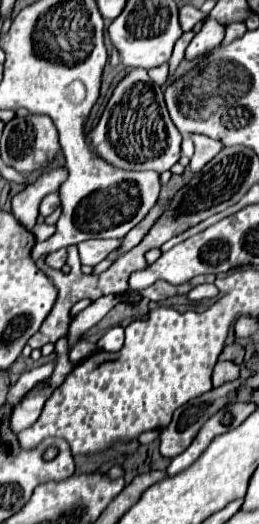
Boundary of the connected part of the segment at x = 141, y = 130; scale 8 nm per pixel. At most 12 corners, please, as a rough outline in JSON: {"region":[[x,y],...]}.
{"region":[[129,70],[87,134],[123,170],[169,170],[181,132],[147,70]]}

